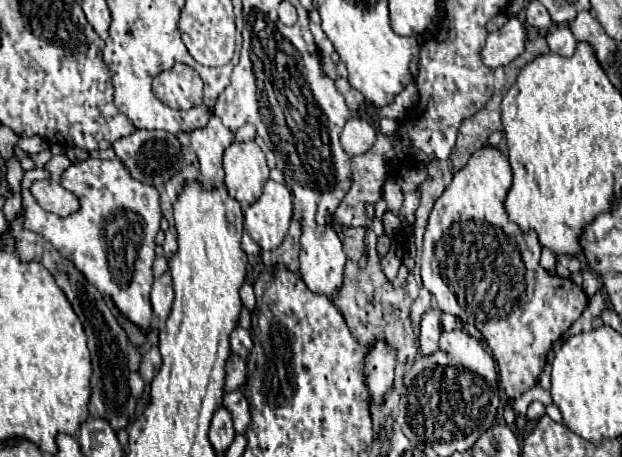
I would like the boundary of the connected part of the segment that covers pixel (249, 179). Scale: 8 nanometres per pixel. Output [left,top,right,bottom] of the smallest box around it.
[224,142,268,206]

